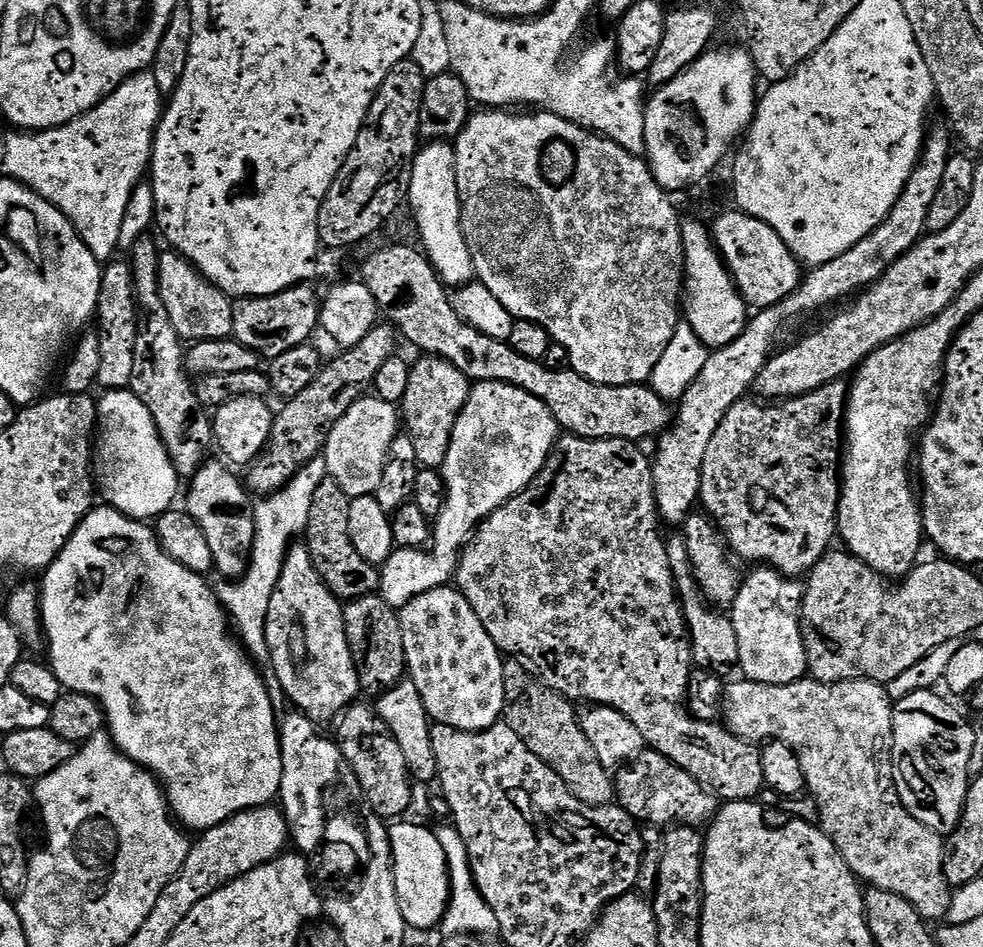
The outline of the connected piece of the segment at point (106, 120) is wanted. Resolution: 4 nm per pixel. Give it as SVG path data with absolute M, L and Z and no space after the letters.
M148 70L142 71L117 86L101 104L62 126L13 131L6 142L6 154L2 157L3 175L28 185L52 204L57 204L72 219L97 260L111 261L117 255L116 247L119 249L122 244L122 220L126 218L132 195L149 171L152 144L165 107L166 96L155 75Z

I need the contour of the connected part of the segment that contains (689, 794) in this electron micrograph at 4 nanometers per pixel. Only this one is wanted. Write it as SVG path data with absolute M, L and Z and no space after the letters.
M655 750L639 752L615 773L614 783L619 799L626 805L629 814L640 822L649 820L652 824L667 826L677 822L684 826L704 826L718 811L718 796L711 787L691 776L686 768L669 756Z

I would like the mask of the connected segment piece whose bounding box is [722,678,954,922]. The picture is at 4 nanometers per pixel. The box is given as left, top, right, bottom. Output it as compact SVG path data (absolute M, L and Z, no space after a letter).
M751 678L745 680L736 680L733 684L727 685L724 694L724 710L722 713L723 723L728 731L740 736L749 742L771 742L773 740L782 740L791 748L795 748L800 753L805 765L806 772L809 777L812 776L820 783L820 808L824 811L823 827L827 829L833 840L842 849L845 857L847 857L848 865L852 867L852 871L856 873L861 881L870 883L875 889L884 892L894 892L899 896L906 898L915 905L920 911L921 916L929 922L940 920L952 908L952 891L953 885L950 883L948 869L946 867L946 840L939 836L930 825L924 820L919 820L912 813L912 808L904 799L909 799L910 789L908 781L904 779L901 769L898 767L898 745L896 743L896 713L894 707L894 699L889 694L887 687L876 683L874 680L847 680L846 682L838 682L837 684L824 684L821 680L815 678L805 678L794 682L793 684L763 684Z

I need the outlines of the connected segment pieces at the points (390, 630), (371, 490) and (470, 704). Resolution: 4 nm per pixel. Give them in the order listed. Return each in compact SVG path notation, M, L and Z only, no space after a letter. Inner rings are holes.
M373 594L371 596L359 596L351 601L346 608L346 623L348 634L353 645L364 651L362 656L362 668L366 673L366 680L377 684L380 690L387 690L401 683L405 679L404 667L408 664L409 641L406 638L406 624L401 613L389 606L383 596Z
M366 394L330 430L325 445L324 459L328 463L328 475L340 483L350 498L371 496L380 488L388 457L392 455L392 443L402 428L402 416L397 405ZM400 428L400 429L399 429Z
M444 585L427 591L411 601L406 609L406 624L409 628L413 643L417 644L420 654L420 664L424 676L421 692L424 705L429 716L435 723L449 724L464 732L482 732L501 723L506 712L508 700L508 682L506 668L504 672L505 653L494 642L488 632L488 626L480 613L476 612L472 603L465 598L463 592L455 587Z

